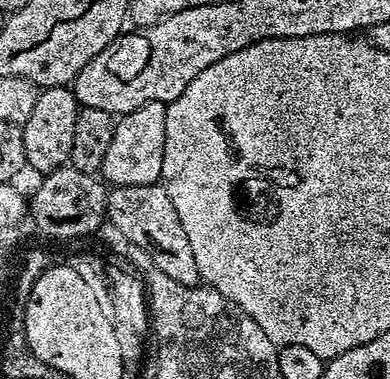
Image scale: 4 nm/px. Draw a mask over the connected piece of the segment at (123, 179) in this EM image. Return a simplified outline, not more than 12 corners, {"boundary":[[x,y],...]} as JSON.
{"boundary":[[166,105],[116,120],[99,175],[146,186],[162,174]]}

